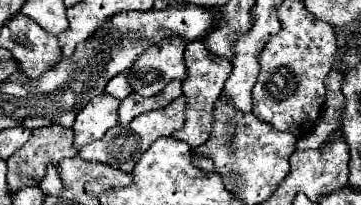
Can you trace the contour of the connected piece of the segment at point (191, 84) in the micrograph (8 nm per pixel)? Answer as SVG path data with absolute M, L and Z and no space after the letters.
M191 41L187 45L185 51L185 65L189 69L189 79L183 83L183 95L187 97L187 119L185 119L185 127L175 131L173 137L179 141L189 143L191 147L199 147L203 143L207 143L211 129L213 129L213 109L215 109L215 101L219 99L221 91L223 91L223 83L227 81L233 65L225 59L215 59L215 55L211 55L203 43Z

